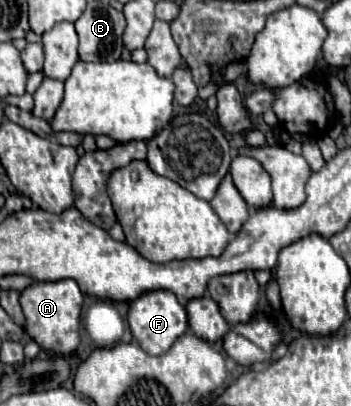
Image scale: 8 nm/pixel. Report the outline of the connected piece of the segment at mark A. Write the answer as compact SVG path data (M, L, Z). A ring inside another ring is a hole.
M72 279L54 281L54 283L30 283L20 293L20 305L26 317L26 333L44 349L56 355L68 355L76 351L80 343L78 327L80 327L80 311L82 311L84 295Z

